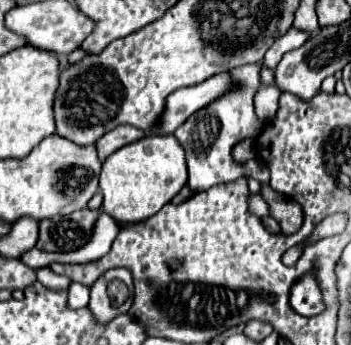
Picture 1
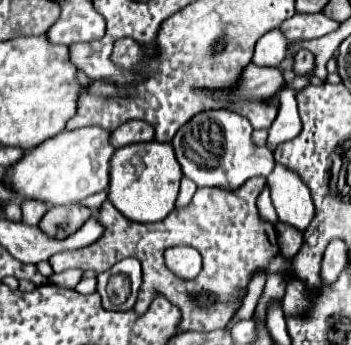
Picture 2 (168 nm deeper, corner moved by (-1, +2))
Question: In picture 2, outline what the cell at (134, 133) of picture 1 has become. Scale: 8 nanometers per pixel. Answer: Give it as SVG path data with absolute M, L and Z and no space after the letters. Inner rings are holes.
M129 120L125 124L121 124L117 130L111 132L111 146L121 148L127 144L135 144L135 142L151 142L153 140L155 130L143 122L143 120Z

